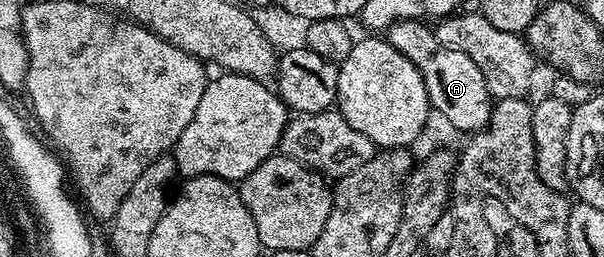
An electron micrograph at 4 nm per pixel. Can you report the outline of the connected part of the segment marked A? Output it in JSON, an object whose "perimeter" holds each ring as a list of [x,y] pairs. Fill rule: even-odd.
{"perimeter":[[[399,20],[397,24],[385,29],[384,39],[424,78],[426,93],[430,99],[431,109],[438,112],[454,128],[459,128],[465,134],[473,134],[482,131],[490,123],[492,109],[492,97],[488,86],[484,82],[484,74],[468,54],[460,54],[460,50],[452,50],[444,46],[444,42],[438,40],[437,31],[429,28],[429,23],[422,20]]]}

